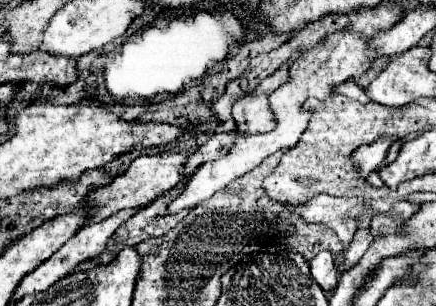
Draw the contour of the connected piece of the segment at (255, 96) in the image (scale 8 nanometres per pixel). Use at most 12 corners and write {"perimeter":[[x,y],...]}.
{"perimeter":[[283,64],[232,108],[237,134],[273,130],[269,92],[287,82]]}

